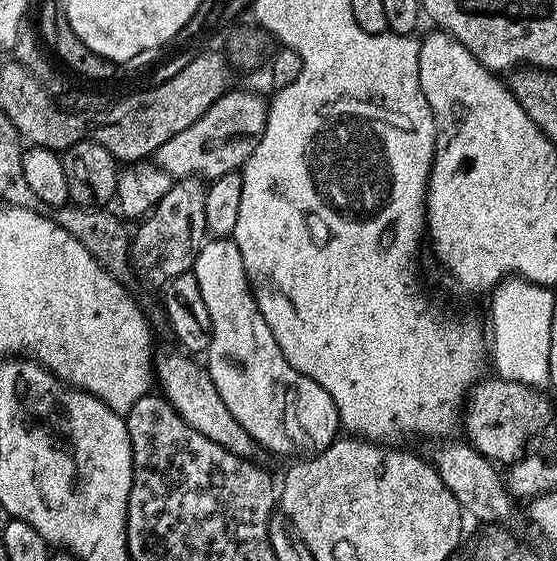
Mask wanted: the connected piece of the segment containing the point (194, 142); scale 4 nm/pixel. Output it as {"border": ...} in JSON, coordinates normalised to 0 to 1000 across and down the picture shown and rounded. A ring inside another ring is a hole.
{"border":[[[413,159],[393,173],[370,201],[329,235],[287,258],[273,278],[275,289],[312,319],[361,316],[382,323],[413,305],[425,307],[456,271],[456,255],[478,228],[479,171],[456,162]]]}

